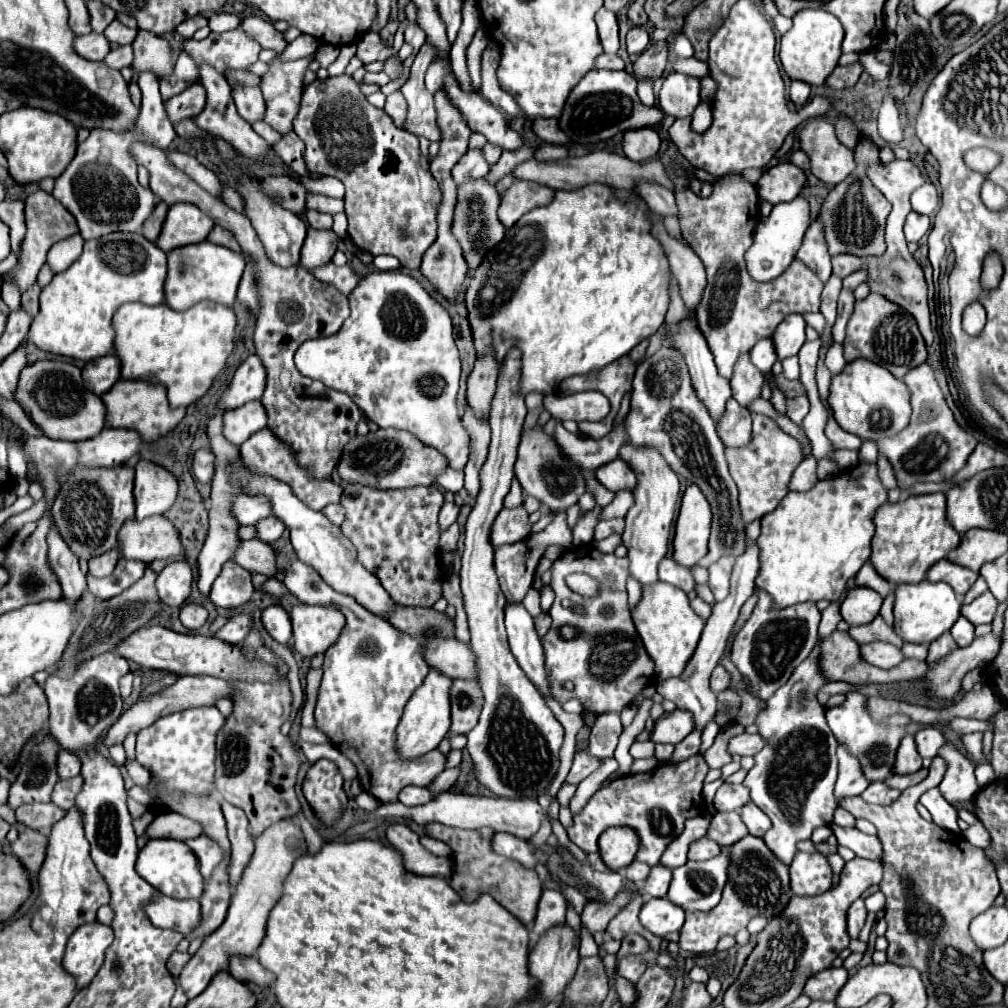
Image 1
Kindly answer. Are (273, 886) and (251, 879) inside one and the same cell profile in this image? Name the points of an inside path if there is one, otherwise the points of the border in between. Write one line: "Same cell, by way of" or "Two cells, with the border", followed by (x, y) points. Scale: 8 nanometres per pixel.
Same cell, by way of (261, 886)

